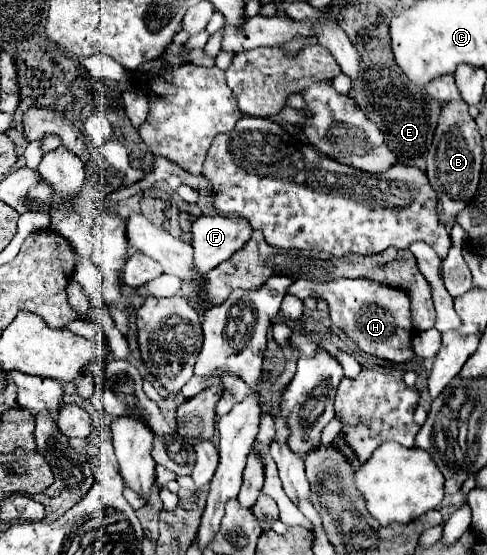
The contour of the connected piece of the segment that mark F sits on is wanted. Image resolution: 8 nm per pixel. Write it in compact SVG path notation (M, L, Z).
M199 216L193 222L193 246L195 246L195 266L207 274L221 262L225 262L233 252L243 248L251 238L251 224L247 218L239 216Z

